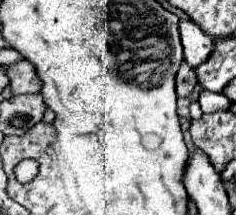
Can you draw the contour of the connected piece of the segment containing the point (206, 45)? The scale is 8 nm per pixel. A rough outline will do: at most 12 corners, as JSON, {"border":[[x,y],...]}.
{"border":[[180,20],[184,60],[196,68],[214,40],[190,20]]}

